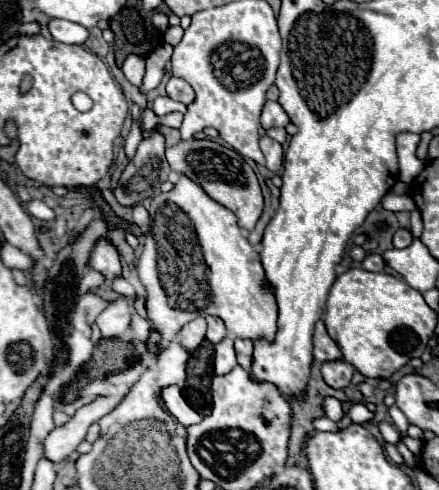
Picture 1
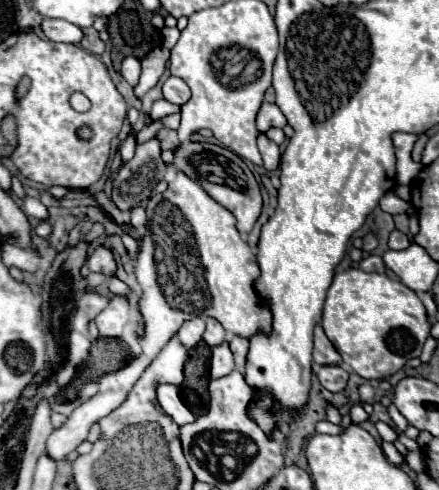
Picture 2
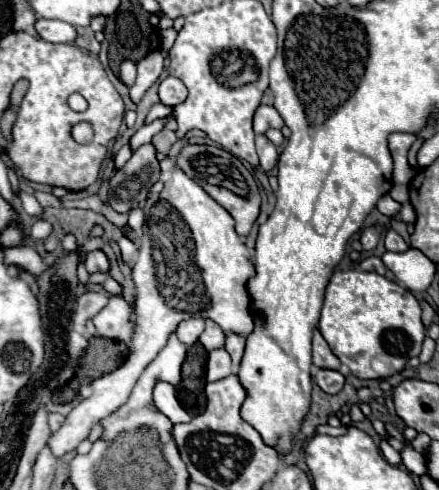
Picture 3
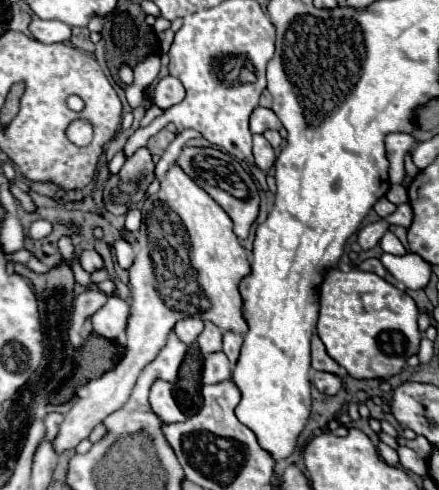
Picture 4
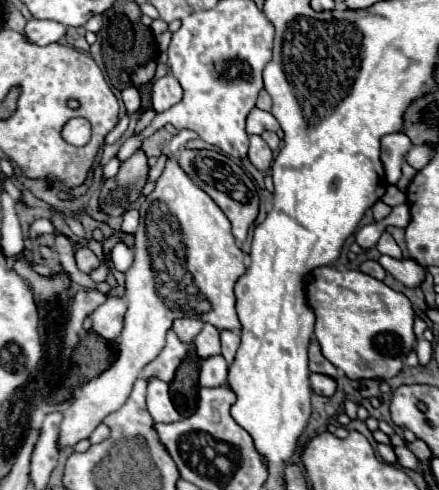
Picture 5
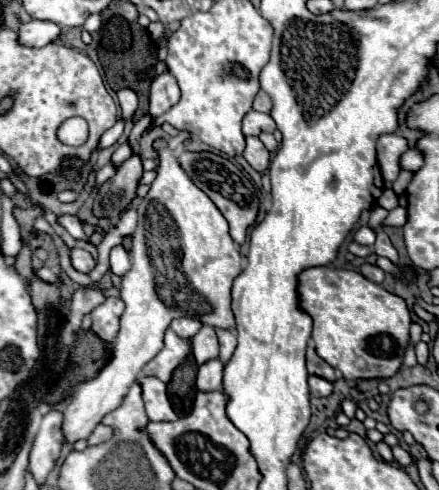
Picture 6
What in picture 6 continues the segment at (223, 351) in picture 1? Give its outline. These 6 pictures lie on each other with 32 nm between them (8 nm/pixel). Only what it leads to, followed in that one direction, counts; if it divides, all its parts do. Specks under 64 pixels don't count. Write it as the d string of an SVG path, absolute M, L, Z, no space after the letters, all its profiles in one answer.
M210 360L198 368L196 374L196 390L198 392L216 392L222 386L222 360Z

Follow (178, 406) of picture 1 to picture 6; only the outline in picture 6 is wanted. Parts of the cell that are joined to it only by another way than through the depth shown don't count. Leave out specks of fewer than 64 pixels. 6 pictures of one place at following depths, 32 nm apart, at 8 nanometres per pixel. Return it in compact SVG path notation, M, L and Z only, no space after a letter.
M142 376L136 378L136 382L142 388L142 400L144 400L144 408L146 408L146 416L152 422L170 422L176 420L176 412L170 406L168 394L166 394L166 384L152 378L152 376Z

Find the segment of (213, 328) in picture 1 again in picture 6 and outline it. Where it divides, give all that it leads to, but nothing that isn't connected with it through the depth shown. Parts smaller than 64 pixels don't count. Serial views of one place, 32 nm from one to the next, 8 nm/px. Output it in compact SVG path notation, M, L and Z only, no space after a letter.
M202 326L200 332L190 340L190 344L192 344L192 354L194 354L196 366L202 366L208 360L218 358L218 340L216 340L212 326Z

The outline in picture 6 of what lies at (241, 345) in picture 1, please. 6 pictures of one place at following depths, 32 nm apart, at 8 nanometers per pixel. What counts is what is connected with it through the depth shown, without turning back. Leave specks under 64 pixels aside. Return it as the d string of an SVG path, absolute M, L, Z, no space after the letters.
M216 328L216 336L220 342L220 360L228 362L236 348L236 336L232 330L222 330L222 328Z

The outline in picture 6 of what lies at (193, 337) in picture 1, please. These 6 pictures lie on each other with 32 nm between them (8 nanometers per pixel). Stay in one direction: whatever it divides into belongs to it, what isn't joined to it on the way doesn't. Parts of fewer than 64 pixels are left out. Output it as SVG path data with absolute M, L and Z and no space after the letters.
M178 318L178 320L172 320L170 328L172 328L180 338L190 340L190 338L202 328L202 324L200 324L200 320L196 320L196 318Z

